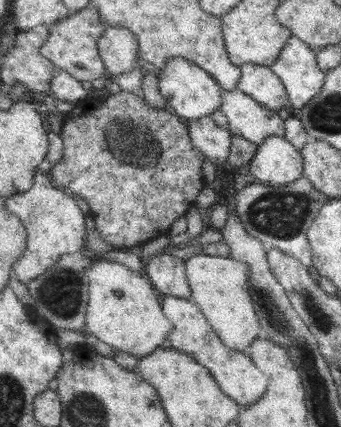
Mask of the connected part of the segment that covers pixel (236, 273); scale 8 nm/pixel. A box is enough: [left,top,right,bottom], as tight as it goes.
[184,252,263,353]

